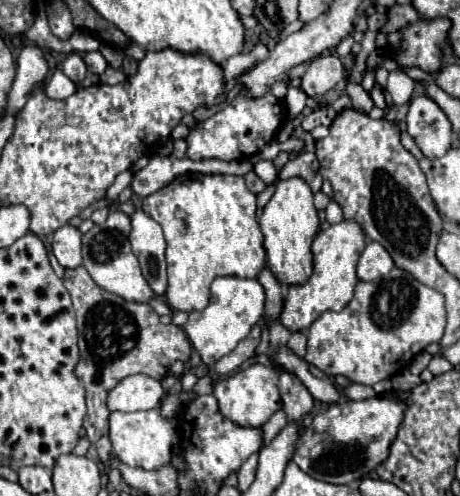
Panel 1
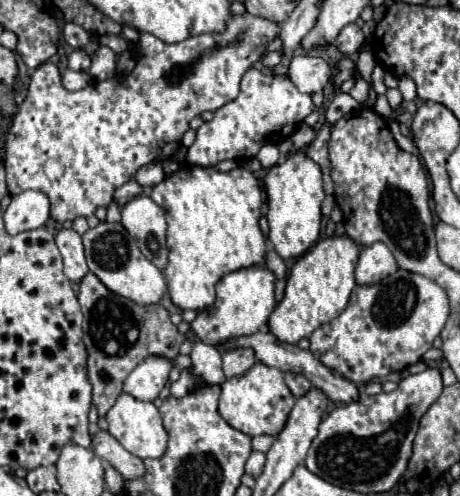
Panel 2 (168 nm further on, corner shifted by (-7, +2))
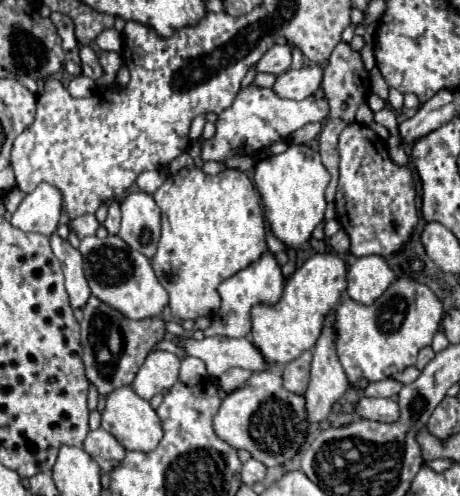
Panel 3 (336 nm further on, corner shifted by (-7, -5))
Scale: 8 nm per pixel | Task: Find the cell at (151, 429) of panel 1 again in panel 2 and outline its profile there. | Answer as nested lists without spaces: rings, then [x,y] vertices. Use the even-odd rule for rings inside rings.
[[[120,393],[114,407],[106,413],[106,419],[108,419],[108,431],[112,433],[112,437],[116,437],[118,443],[124,449],[128,449],[132,455],[136,455],[140,459],[148,459],[148,457],[156,459],[156,457],[160,457],[160,453],[164,453],[166,443],[168,443],[168,433],[164,433],[160,413],[154,407],[154,403],[134,399],[128,393]]]

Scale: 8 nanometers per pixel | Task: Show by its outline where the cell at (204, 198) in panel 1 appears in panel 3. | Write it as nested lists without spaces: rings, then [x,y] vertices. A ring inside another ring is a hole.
[[[184,168],[184,170],[180,170],[178,174],[170,176],[170,178],[154,192],[154,200],[156,200],[156,204],[158,204],[160,210],[162,210],[162,238],[160,238],[160,242],[158,242],[158,252],[156,252],[156,256],[152,258],[152,268],[154,268],[160,284],[162,284],[162,286],[166,288],[166,292],[170,294],[172,316],[176,316],[176,318],[180,318],[180,320],[196,320],[196,318],[200,318],[200,316],[208,316],[208,318],[210,318],[210,316],[214,316],[214,314],[218,312],[218,308],[220,308],[220,298],[218,298],[218,292],[216,292],[218,284],[220,284],[222,280],[234,276],[236,272],[244,270],[248,264],[256,262],[256,260],[268,250],[268,248],[266,248],[266,240],[264,240],[264,214],[262,214],[262,208],[260,208],[260,194],[256,192],[256,188],[254,188],[254,184],[250,182],[250,178],[248,178],[244,172],[240,172],[240,170],[226,168],[226,170],[224,170],[222,174],[218,174],[218,176],[206,176],[200,168],[192,168],[192,170],[186,170],[186,168]]]

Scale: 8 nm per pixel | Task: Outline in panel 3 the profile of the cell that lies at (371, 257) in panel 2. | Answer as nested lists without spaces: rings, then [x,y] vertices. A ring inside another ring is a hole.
[[[378,256],[358,258],[348,270],[348,296],[360,304],[372,304],[396,280],[388,262]]]

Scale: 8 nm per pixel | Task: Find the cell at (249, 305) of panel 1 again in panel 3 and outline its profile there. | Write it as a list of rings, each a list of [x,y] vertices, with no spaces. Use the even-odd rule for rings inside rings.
[[[272,252],[260,256],[260,260],[252,262],[248,268],[240,270],[238,274],[230,276],[218,286],[218,294],[222,298],[218,314],[212,318],[212,324],[204,330],[204,336],[228,336],[228,338],[244,338],[252,332],[252,308],[258,304],[274,306],[284,290],[284,278],[280,272],[278,262],[274,260]]]

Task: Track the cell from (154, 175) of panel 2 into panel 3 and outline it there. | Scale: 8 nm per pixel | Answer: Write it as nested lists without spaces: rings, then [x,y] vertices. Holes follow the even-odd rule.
[[[152,170],[152,172],[142,172],[140,176],[138,176],[138,180],[136,180],[136,184],[138,184],[138,188],[142,190],[142,192],[148,192],[148,194],[152,194],[152,192],[156,192],[162,184],[164,184],[164,180],[166,180],[166,172],[160,172],[160,170]]]

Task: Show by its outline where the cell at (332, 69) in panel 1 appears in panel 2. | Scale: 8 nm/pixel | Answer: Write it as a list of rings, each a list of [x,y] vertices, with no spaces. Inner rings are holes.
[[[296,55],[288,67],[288,79],[300,93],[322,91],[332,77],[332,67],[322,57]]]

